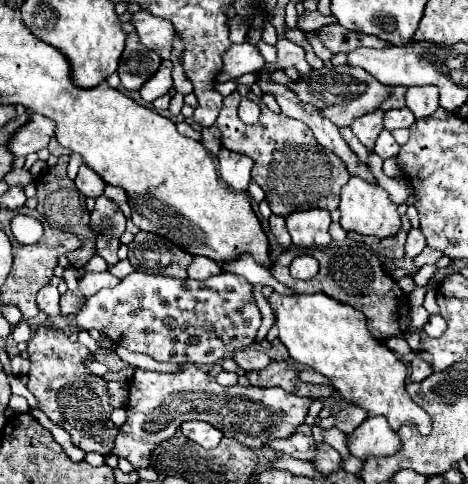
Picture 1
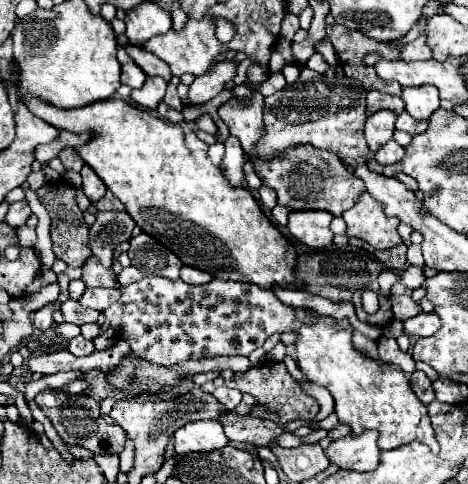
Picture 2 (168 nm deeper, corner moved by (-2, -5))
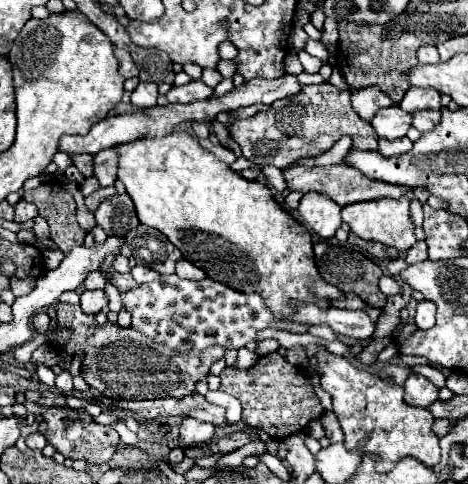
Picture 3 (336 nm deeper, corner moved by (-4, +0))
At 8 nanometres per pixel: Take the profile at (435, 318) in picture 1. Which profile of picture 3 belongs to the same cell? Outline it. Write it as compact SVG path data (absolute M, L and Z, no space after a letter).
M430 300L418 302L416 316L414 316L418 328L432 328L434 326L434 316L436 316L436 304L434 302L430 302Z

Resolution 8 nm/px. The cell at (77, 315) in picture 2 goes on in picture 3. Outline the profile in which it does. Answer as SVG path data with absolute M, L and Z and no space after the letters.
M56 304L56 320L60 328L68 328L72 330L72 336L68 342L64 342L62 346L58 346L60 352L70 354L72 358L78 358L80 354L84 354L82 360L82 378L86 380L86 384L98 392L98 396L106 396L106 398L114 398L114 400L156 400L156 398L184 398L188 394L192 394L194 386L198 380L208 376L208 368L212 366L212 362L224 358L224 348L222 346L208 346L204 350L188 350L188 352L176 352L164 344L158 344L150 338L146 338L144 334L140 334L138 330L132 330L132 327L122 328L117 323L106 322L104 326L100 326L96 322L94 316L88 316L80 310L80 306L70 306L70 304Z

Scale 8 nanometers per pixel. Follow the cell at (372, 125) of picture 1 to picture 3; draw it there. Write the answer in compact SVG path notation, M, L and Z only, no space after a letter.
M388 106L384 110L380 110L372 122L370 122L378 134L378 138L386 138L386 140L396 140L396 138L404 138L412 126L412 114L404 112L400 106Z

